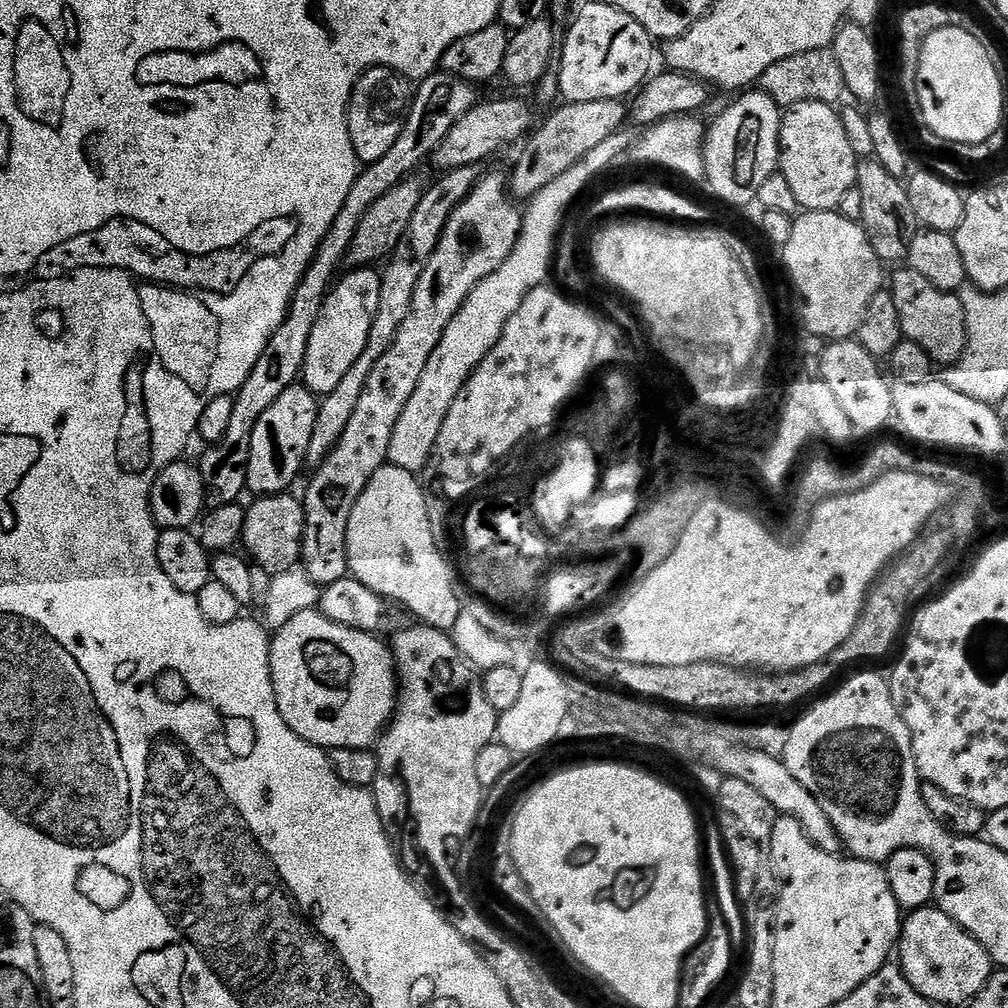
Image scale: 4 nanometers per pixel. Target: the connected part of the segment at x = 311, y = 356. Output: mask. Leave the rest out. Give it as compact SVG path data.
M356 266L346 272L331 285L328 297L324 299L304 359L302 383L320 398L329 396L334 386L338 386L338 382L342 382L342 377L349 372L350 366L358 362L358 354L362 354L366 338L370 338L374 314L378 314L380 272L372 266Z

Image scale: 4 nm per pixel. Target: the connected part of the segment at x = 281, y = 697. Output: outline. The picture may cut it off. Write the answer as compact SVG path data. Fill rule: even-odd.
M319 610L300 613L278 629L270 640L272 646L270 650L270 674L272 675L274 694L278 702L278 710L286 722L286 726L290 726L290 730L294 730L294 734L301 736L308 744L317 744L319 748L325 750L329 748L371 749L379 741L384 729L388 727L396 711L396 701L398 699L396 666L392 662L392 653L389 647L385 644L385 641L383 644L380 640L383 639L371 632L359 632L358 630L350 630L346 626L338 626L338 622L330 622L330 618L323 616Z

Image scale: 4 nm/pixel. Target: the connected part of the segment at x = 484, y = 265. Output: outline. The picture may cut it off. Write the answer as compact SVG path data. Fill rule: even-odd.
M487 172L470 190L470 194L450 214L418 286L414 286L414 298L410 302L410 314L398 326L390 350L374 362L370 378L366 378L366 390L358 398L358 406L350 417L340 441L331 454L315 469L312 481L308 484L308 493L302 496L304 506L304 541L300 547L300 564L305 575L313 583L323 586L338 582L349 575L348 566L348 523L350 514L356 505L356 499L366 490L368 481L379 468L385 467L390 450L390 438L410 394L430 362L430 354L442 342L446 326L458 314L466 298L514 250L520 237L522 212L517 201L510 195L510 184L500 172Z

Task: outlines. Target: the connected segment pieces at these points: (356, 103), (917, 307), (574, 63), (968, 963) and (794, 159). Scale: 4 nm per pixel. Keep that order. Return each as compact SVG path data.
M368 68L358 78L348 103L348 133L354 154L361 165L378 162L378 158L382 158L382 154L394 146L398 134L402 134L402 126L406 126L413 95L413 81L392 68Z
M901 267L901 272L892 276L890 291L894 298L894 307L898 310L898 322L903 339L918 342L926 354L937 365L951 366L960 361L966 350L966 314L962 302L955 292L943 292L938 286L930 286L922 274L913 268Z
M603 2L586 5L575 16L576 13L567 25L568 33L564 38L562 36L562 47L558 52L561 97L570 104L631 97L653 71L652 35L630 18L630 14Z
M929 906L909 911L903 917L898 941L898 967L905 978L933 1005L967 1005L984 989L991 978L994 965L988 951L970 933L958 926L938 907Z
M820 101L798 102L785 107L780 122L780 162L778 170L792 187L794 198L798 198L804 212L835 212L842 198L856 186L856 166L858 158L850 146L841 113L831 104Z

